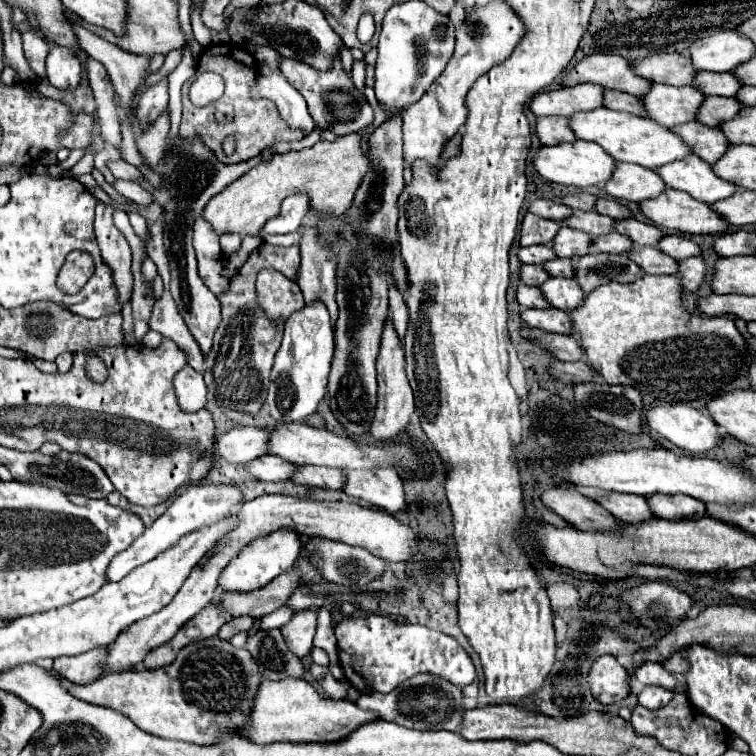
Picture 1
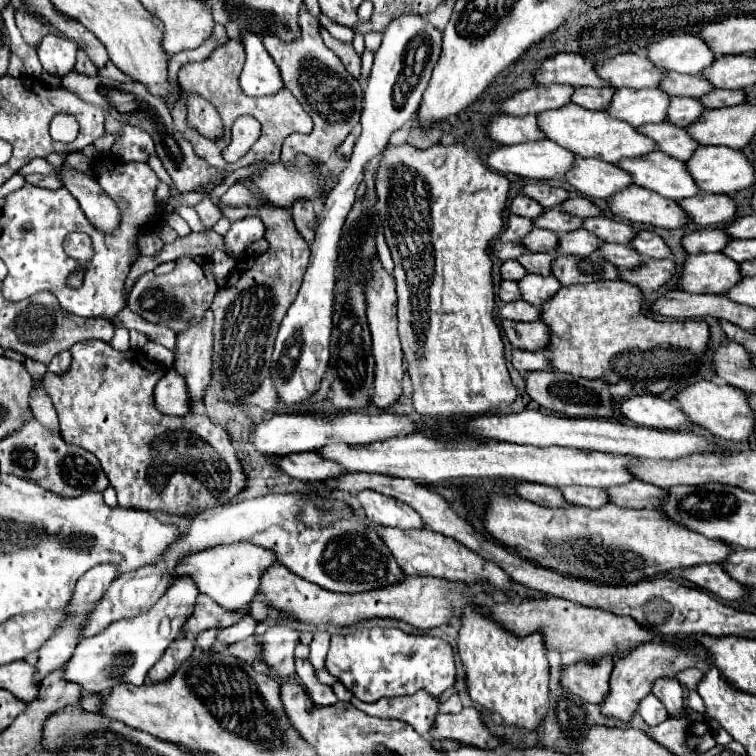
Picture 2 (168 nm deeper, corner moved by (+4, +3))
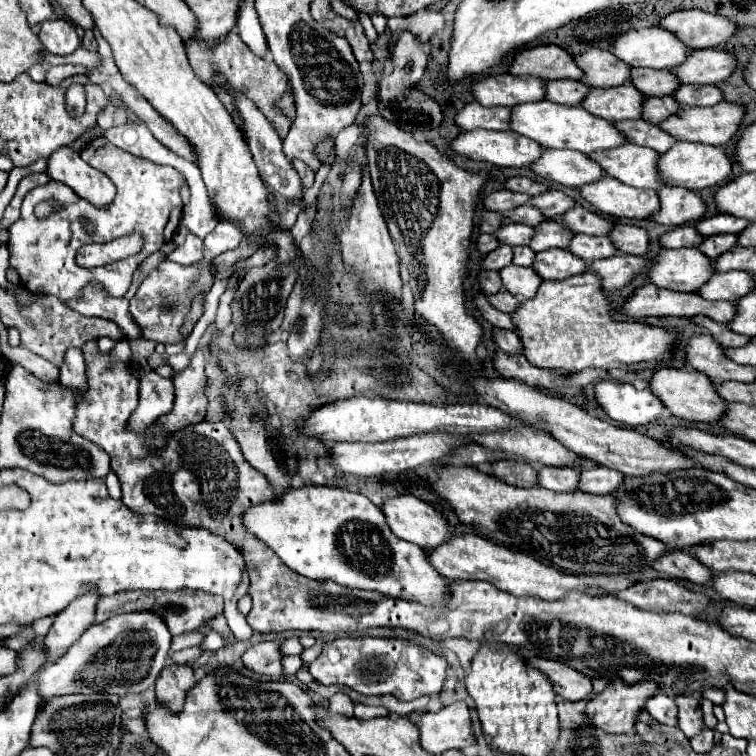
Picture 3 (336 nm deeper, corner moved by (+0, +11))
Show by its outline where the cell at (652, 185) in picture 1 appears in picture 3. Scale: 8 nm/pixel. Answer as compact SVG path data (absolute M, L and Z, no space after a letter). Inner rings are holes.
M546 149L541 158L531 164L531 172L543 180L553 180L571 188L585 186L603 176L593 160L569 149Z

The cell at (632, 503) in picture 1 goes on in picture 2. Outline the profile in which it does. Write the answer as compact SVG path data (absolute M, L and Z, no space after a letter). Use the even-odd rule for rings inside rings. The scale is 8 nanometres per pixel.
M571 486L561 490L565 500L575 506L587 506L587 508L601 508L607 506L609 494L603 488L587 488L587 486Z

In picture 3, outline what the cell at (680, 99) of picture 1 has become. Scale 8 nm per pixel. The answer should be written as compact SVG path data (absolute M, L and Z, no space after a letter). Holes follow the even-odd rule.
M629 82L613 88L593 88L583 98L581 106L597 118L619 122L629 118L641 118L641 92Z

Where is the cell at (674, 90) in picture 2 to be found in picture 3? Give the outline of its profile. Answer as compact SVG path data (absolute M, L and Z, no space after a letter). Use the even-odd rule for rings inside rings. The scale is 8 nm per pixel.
M631 68L631 84L645 96L667 96L679 86L669 70L651 68Z

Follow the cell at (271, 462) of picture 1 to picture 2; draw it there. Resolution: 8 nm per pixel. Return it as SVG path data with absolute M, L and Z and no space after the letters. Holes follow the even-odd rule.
M315 452L283 456L283 458L277 460L277 466L287 476L297 478L297 480L309 480L309 482L321 482L321 480L325 480L329 476L345 472L345 470L337 468L337 464L333 464L329 460L323 460Z

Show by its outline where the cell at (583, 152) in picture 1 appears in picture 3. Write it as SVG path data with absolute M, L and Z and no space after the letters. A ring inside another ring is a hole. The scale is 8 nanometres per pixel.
M473 130L457 134L457 138L451 142L451 150L471 160L521 168L537 160L543 148L533 144L533 140L525 140L525 136L517 136L509 130Z

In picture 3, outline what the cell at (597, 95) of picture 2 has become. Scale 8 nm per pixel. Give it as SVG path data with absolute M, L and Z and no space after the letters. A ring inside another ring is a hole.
M549 80L549 82L545 82L545 100L555 102L555 104L579 106L587 92L589 92L589 86L585 86L577 80Z

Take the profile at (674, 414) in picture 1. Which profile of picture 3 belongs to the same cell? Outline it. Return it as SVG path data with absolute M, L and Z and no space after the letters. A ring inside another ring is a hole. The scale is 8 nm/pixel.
M599 380L595 384L595 400L611 420L627 428L659 420L665 410L649 390L635 390L635 386L617 380Z

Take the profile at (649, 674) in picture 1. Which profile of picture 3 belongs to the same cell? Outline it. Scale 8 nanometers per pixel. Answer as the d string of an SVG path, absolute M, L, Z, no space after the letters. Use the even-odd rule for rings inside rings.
M675 696L675 702L679 706L679 728L691 740L705 728L701 704L689 696Z

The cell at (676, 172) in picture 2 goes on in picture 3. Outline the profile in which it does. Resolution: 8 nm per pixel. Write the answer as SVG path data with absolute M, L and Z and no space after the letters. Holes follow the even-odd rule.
M621 144L609 150L597 150L587 154L593 162L597 162L603 172L627 186L633 188L661 188L661 180L657 180L657 152L649 148L641 148L637 144Z

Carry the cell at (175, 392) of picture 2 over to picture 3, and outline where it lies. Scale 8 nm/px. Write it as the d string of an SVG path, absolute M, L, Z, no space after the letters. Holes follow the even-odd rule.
M153 370L141 378L139 388L139 406L129 416L129 430L143 432L153 424L161 414L167 414L173 408L173 382L169 378L161 378Z

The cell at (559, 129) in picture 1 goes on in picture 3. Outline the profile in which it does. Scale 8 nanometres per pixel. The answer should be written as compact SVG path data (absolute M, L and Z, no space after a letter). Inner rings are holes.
M477 102L465 104L455 116L455 124L463 130L509 130L509 110L503 106L491 106L485 108Z

